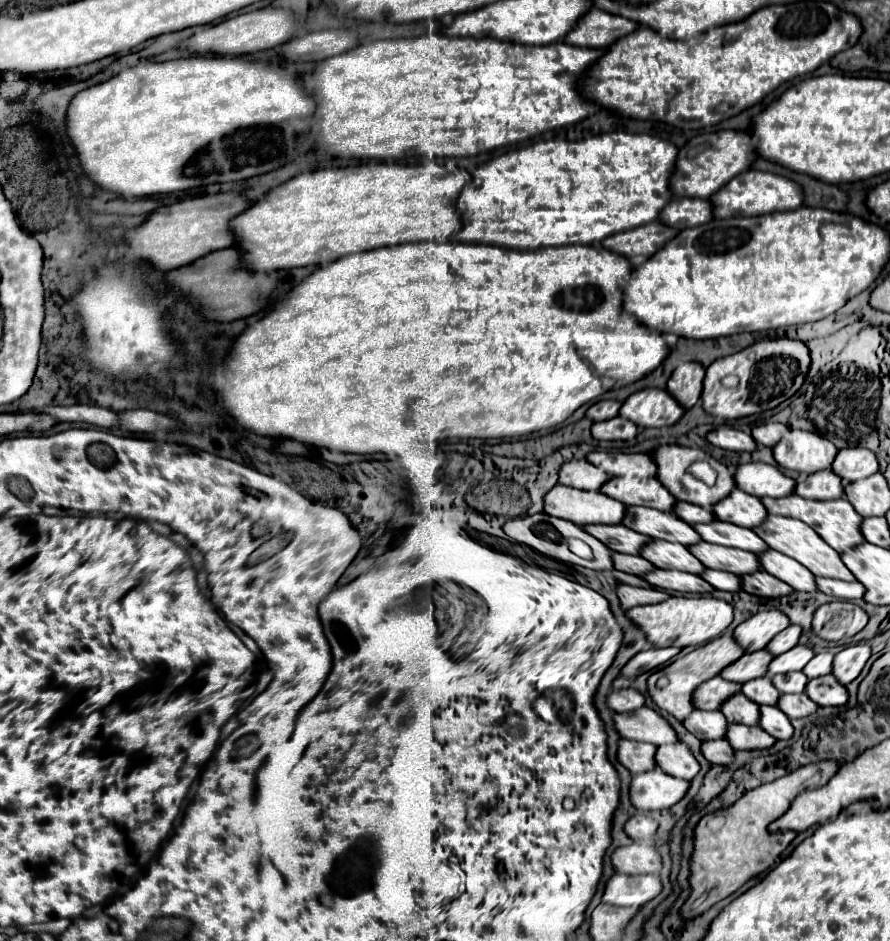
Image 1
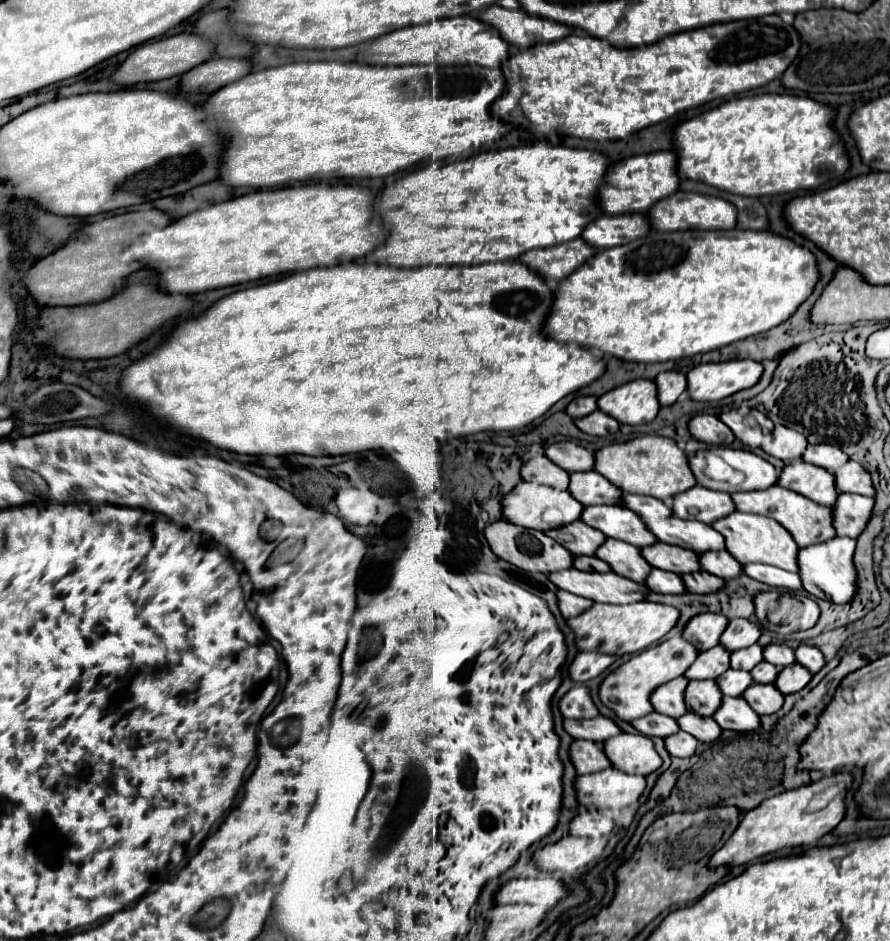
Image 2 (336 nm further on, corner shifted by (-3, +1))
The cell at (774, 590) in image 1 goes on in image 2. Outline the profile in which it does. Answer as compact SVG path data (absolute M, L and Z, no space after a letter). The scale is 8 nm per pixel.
M695 571L681 577L687 585L687 593L711 593L723 585L723 579L709 575L705 571Z

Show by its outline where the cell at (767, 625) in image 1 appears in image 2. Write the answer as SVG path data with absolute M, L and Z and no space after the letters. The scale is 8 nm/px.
M699 613L687 621L681 631L681 637L695 645L699 651L707 651L709 647L717 645L719 631L723 631L723 623L727 623L727 617L723 615Z

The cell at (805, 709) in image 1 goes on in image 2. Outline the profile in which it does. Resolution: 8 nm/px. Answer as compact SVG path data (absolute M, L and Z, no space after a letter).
M751 683L751 687L747 687L747 691L743 691L741 695L755 713L759 715L771 715L777 713L783 705L783 693L777 691L775 685L759 685L759 683Z

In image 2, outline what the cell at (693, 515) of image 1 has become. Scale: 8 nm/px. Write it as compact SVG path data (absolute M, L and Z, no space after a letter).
M625 493L623 499L621 499L621 507L637 513L643 521L657 519L657 517L661 519L661 517L671 515L671 509L663 501L659 501L655 497L647 497L647 495L629 495L629 493Z

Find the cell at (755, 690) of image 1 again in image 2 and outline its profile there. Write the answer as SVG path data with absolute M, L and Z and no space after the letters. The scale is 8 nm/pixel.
M727 669L723 675L719 675L719 679L715 679L717 687L721 689L723 695L729 697L741 697L741 693L753 683L751 675L747 671L735 671L735 669Z

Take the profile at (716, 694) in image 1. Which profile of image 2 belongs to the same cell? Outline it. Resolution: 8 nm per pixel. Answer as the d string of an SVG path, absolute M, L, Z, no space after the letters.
M675 677L663 685L659 685L655 691L653 691L653 697L649 699L653 709L657 713L663 713L663 715L669 715L673 719L677 719L679 715L685 715L685 703L683 703L683 691L687 687L687 679L685 677Z

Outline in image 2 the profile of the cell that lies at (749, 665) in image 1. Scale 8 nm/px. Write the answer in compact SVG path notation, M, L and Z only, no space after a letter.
M711 647L697 655L695 663L685 671L687 679L715 679L729 669L729 651L723 647Z

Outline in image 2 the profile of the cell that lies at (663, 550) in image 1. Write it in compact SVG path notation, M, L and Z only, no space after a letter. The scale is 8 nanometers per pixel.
M607 539L595 553L601 561L605 561L613 573L627 577L635 583L641 583L651 571L651 565L639 555L639 549L633 545L627 545L617 539Z

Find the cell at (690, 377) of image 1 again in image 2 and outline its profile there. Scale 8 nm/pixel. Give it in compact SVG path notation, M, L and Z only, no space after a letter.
M665 371L665 373L659 373L655 377L655 385L657 385L659 403L665 407L665 405L673 405L679 399L679 395L687 387L687 381L685 381L685 375L683 373Z

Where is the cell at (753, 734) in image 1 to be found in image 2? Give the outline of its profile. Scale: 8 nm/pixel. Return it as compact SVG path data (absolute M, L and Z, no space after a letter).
M685 713L677 719L677 725L681 731L693 735L697 741L711 743L721 735L721 727L711 717L701 717L695 713Z

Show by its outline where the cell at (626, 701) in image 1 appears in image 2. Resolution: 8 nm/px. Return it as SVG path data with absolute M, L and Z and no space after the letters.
M575 685L571 691L567 691L559 699L559 711L561 711L563 717L575 717L575 719L599 715L597 707L591 701L589 689L585 685Z

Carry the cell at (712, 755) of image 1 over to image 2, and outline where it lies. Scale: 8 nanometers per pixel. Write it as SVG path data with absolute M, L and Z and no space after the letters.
M679 731L679 733L669 735L669 737L665 739L665 749L669 751L671 757L681 757L681 759L685 759L685 757L691 757L691 755L695 753L697 743L699 743L699 741L697 741L693 735L687 735L685 731Z

